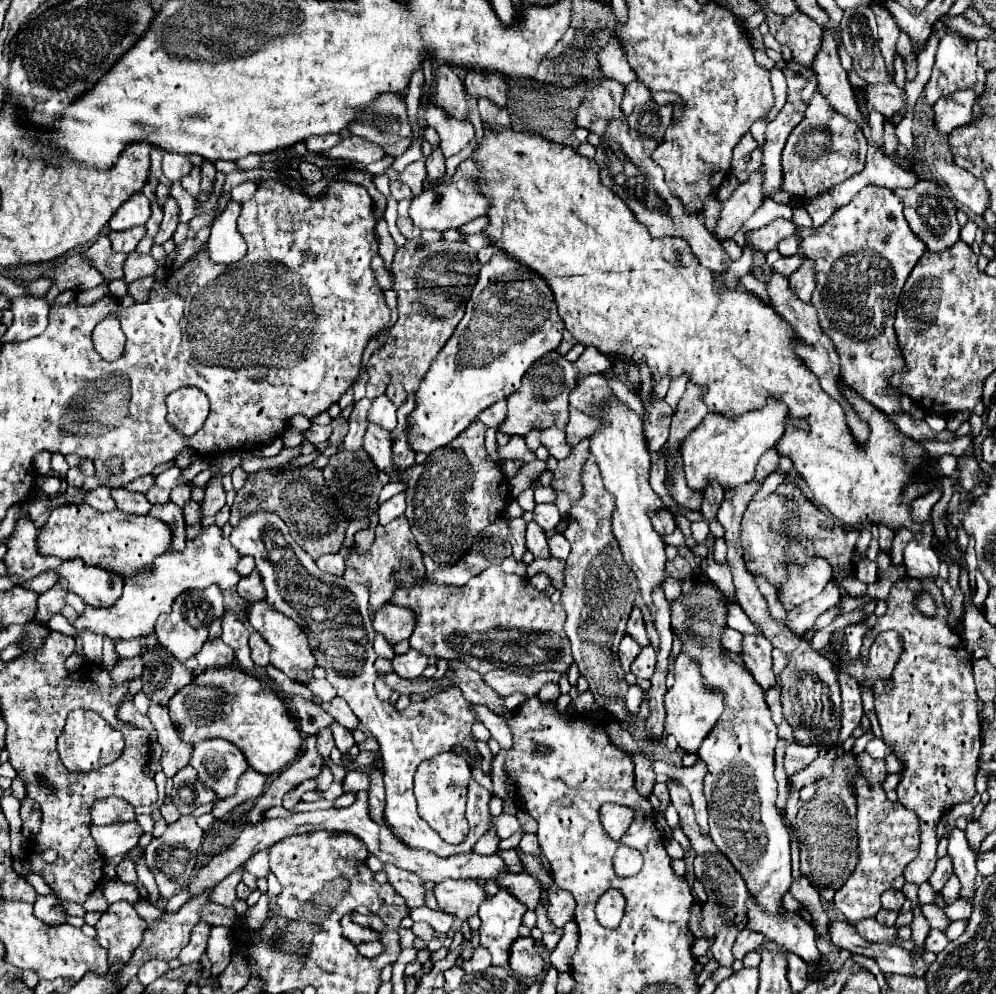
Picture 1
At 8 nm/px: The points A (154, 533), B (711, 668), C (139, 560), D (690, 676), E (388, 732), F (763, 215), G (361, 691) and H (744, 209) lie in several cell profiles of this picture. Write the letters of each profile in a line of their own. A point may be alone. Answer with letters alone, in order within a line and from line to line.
A C
B
D
E G
F
H

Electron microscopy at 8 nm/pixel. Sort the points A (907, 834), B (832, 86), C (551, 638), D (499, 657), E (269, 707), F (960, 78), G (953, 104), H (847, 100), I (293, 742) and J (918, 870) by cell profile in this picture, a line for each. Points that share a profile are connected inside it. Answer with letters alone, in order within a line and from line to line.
A
B H
C D
E I
F
G
J

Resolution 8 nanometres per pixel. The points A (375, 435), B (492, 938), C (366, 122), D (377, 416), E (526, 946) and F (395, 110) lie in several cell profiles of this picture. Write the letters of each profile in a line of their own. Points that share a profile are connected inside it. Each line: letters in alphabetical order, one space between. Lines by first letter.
A
B
C F
D
E

